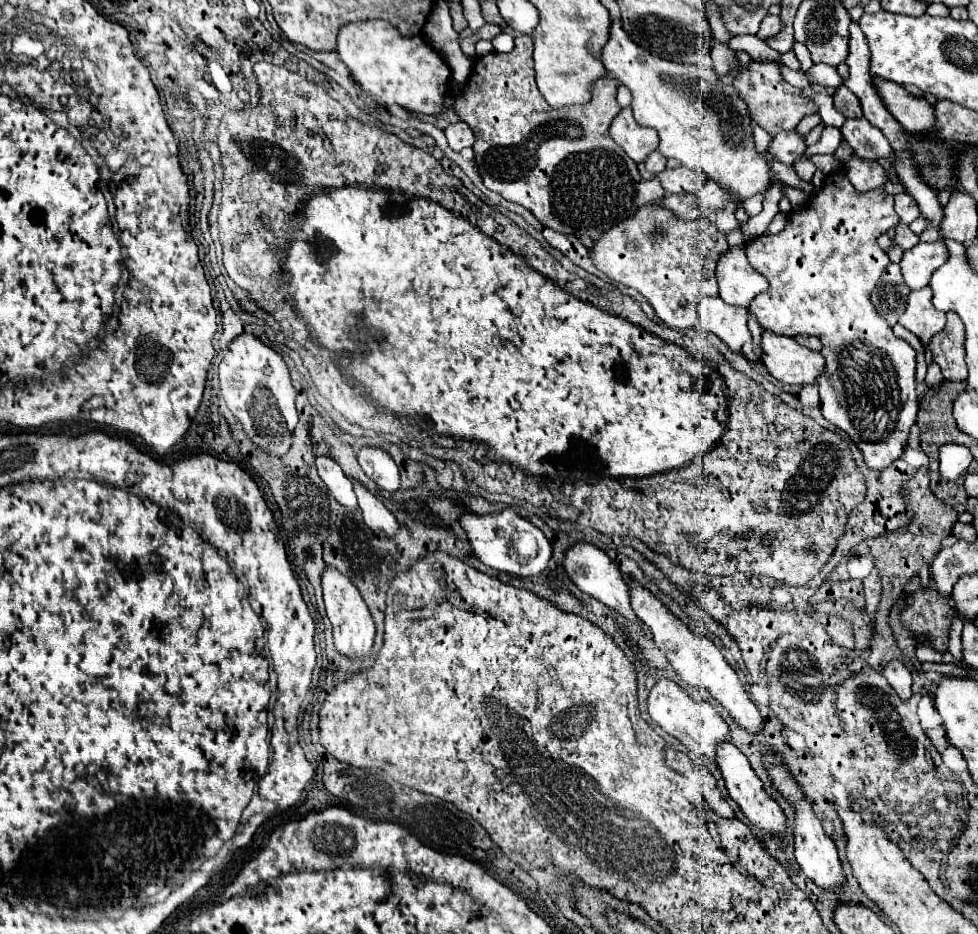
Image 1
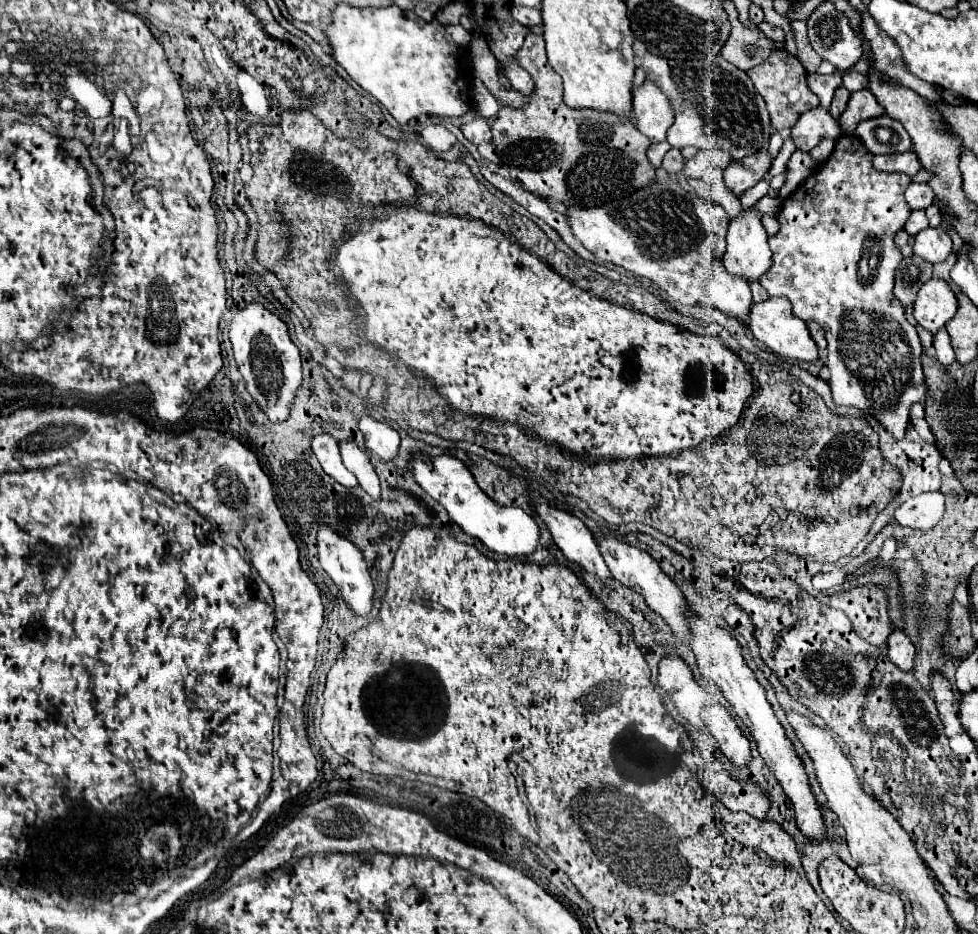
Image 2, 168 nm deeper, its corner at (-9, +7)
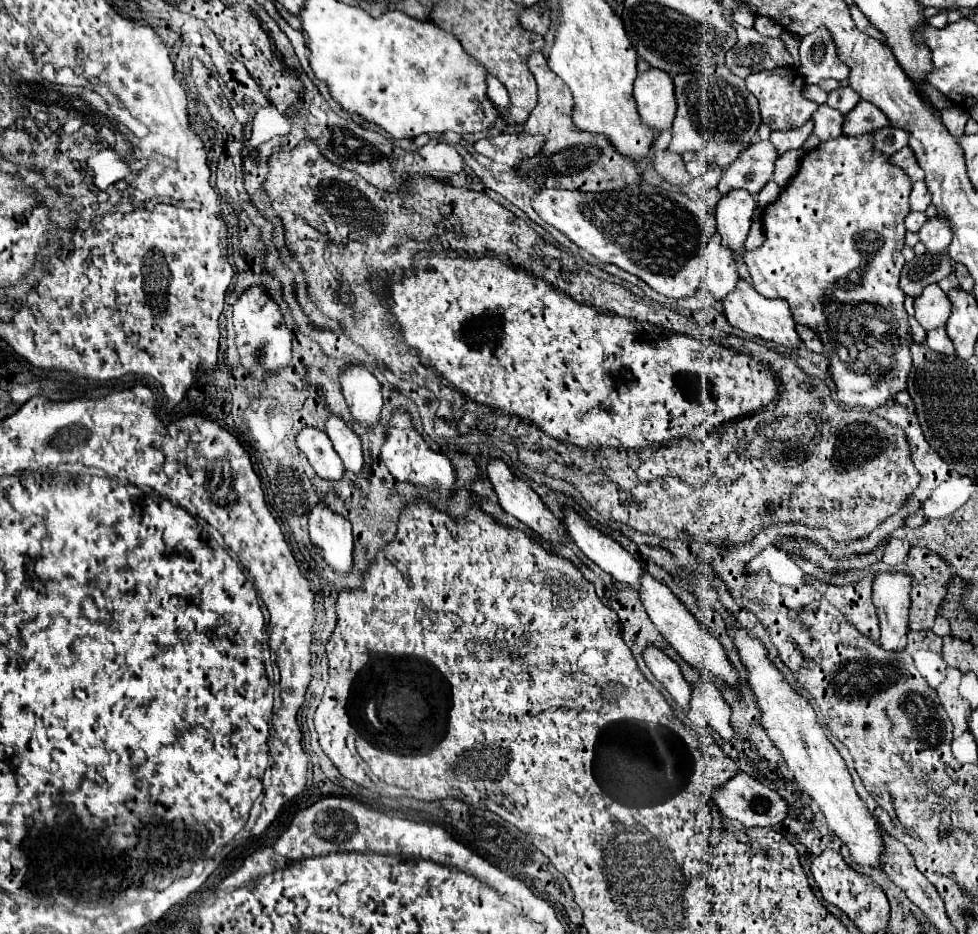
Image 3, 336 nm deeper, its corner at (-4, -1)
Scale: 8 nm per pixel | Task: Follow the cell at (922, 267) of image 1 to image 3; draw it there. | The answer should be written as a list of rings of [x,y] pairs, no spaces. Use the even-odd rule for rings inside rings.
[[[944,217],[928,219],[928,223],[918,233],[920,233],[920,241],[932,253],[938,253],[938,251],[946,249],[950,245],[950,241],[952,241],[950,221],[946,221]]]

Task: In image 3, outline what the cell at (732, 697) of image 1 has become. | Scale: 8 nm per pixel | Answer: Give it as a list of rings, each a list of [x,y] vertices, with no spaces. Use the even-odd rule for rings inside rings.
[[[562,507],[564,513],[564,527],[578,545],[578,549],[594,561],[602,571],[610,573],[616,581],[630,585],[632,589],[638,589],[642,567],[640,563],[610,535],[604,535],[602,531],[590,527],[572,507]]]

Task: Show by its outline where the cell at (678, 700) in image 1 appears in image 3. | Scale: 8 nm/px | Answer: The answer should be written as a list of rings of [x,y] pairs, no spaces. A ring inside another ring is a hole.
[[[652,645],[644,649],[642,657],[644,657],[644,663],[648,665],[648,669],[652,671],[652,675],[668,689],[672,699],[686,711],[688,699],[690,699],[690,685],[684,681],[678,663]]]

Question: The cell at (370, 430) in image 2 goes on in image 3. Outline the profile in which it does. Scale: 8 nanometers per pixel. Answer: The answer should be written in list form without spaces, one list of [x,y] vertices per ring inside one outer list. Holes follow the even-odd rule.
[[[346,363],[340,373],[342,395],[354,415],[354,419],[364,429],[374,429],[382,409],[380,383],[366,365]]]

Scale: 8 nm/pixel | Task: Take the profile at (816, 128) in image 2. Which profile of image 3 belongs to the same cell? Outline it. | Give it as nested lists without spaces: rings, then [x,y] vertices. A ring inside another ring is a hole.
[[[820,105],[812,117],[816,121],[812,135],[816,135],[820,141],[828,141],[828,139],[842,135],[844,113],[840,113],[838,109],[832,109],[828,105]]]

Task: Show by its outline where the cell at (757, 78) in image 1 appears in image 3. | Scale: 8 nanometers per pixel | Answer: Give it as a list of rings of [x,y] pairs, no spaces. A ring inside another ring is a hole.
[[[780,67],[774,71],[760,71],[760,73],[752,73],[750,77],[746,77],[746,85],[748,91],[758,99],[760,103],[760,115],[762,121],[770,127],[770,129],[790,129],[792,125],[804,125],[812,113],[818,109],[816,103],[804,99],[802,95],[802,87],[804,87],[804,79],[802,75],[796,73],[796,69],[792,67]]]

